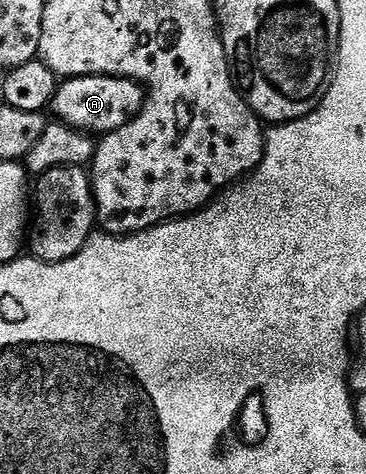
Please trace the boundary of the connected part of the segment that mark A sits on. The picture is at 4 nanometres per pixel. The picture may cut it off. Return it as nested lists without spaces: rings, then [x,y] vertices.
[[[75,75],[60,84],[51,104],[56,118],[94,137],[110,135],[115,129],[127,125],[141,112],[147,91],[135,79],[117,79],[113,75]]]

